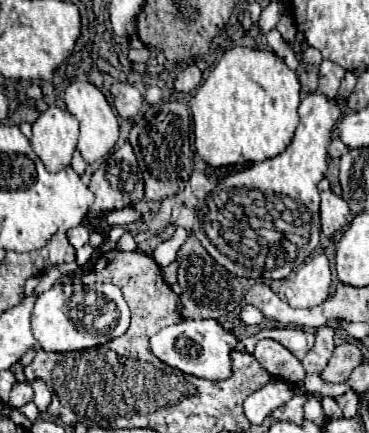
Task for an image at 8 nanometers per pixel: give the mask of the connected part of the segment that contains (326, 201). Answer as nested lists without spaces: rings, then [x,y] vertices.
[[[332,190],[320,192],[320,226],[324,236],[334,236],[338,230],[346,226],[346,216],[348,216],[348,204],[332,194]]]

